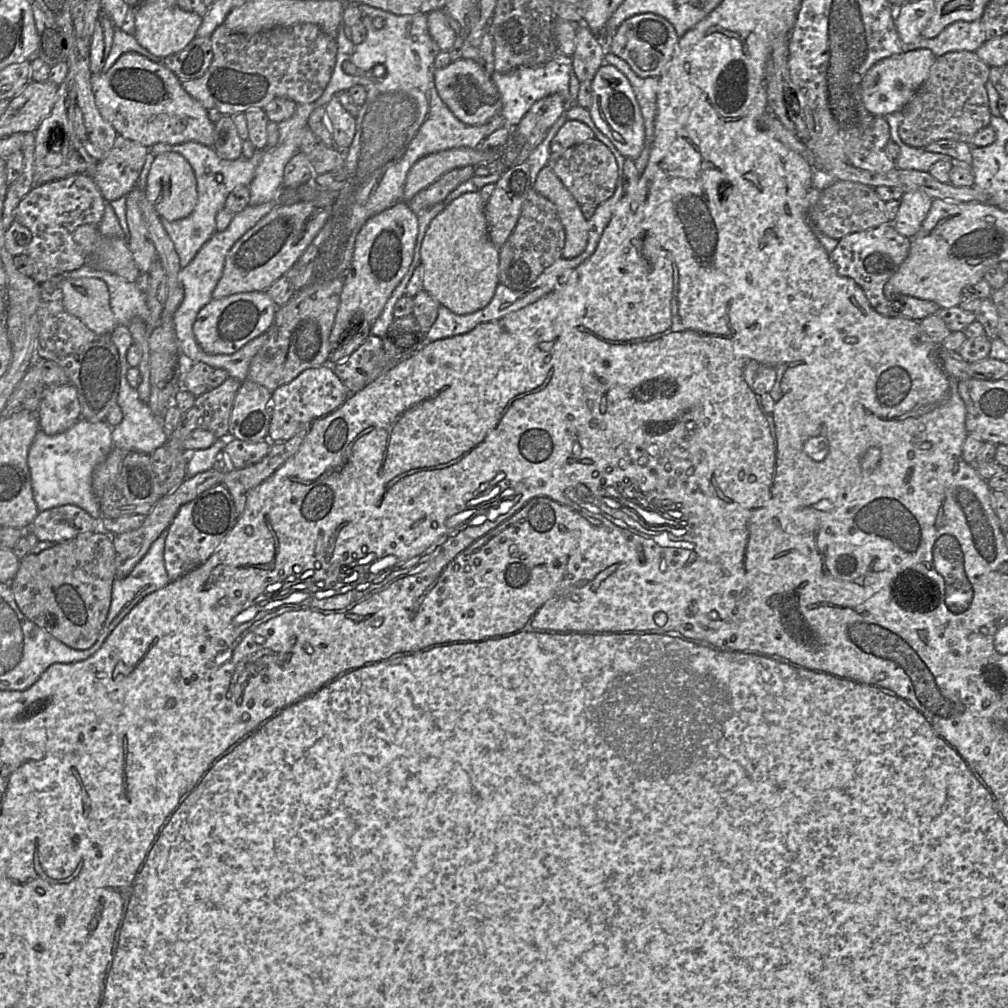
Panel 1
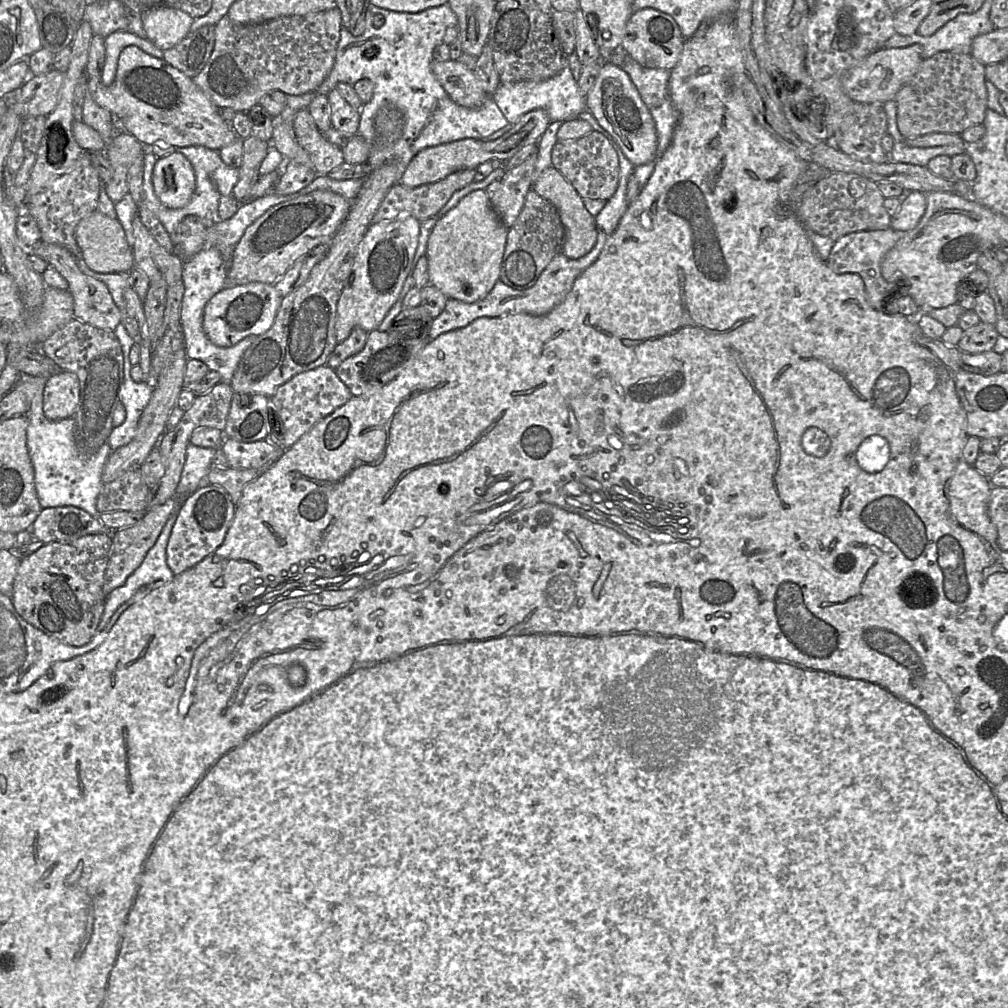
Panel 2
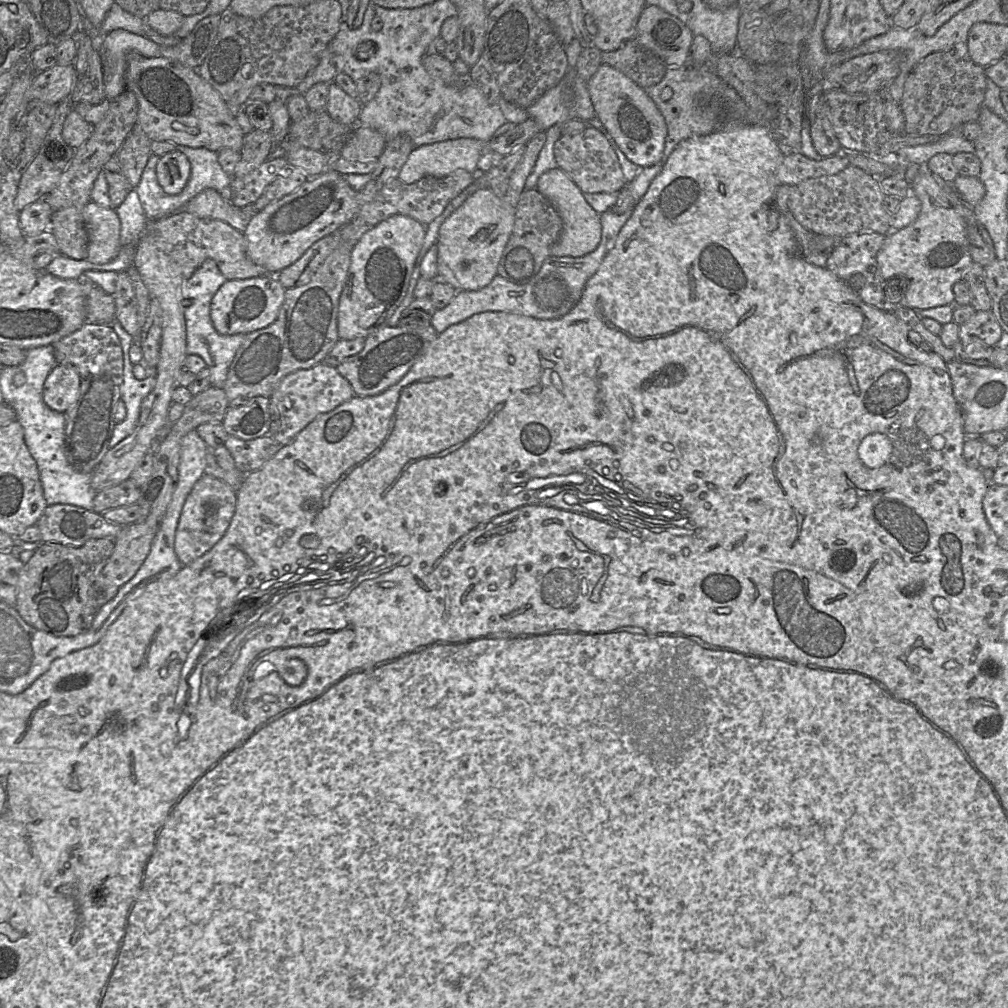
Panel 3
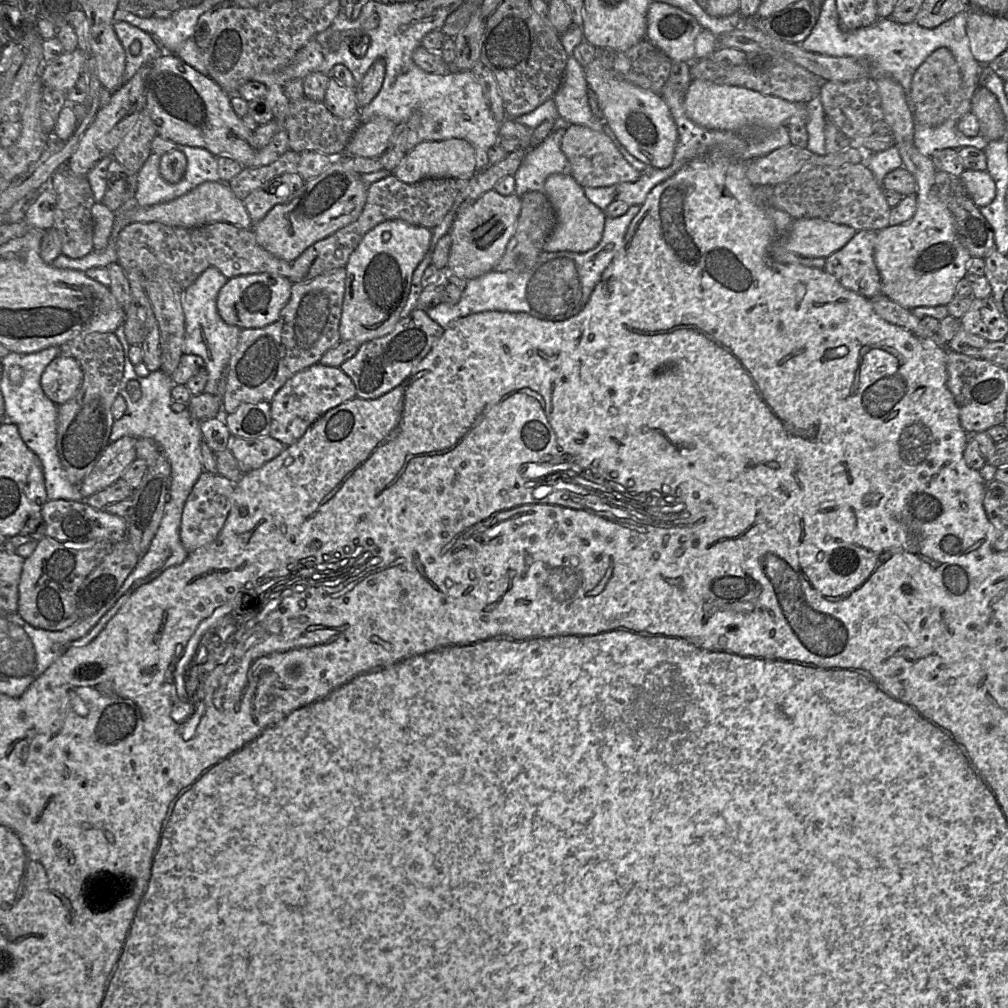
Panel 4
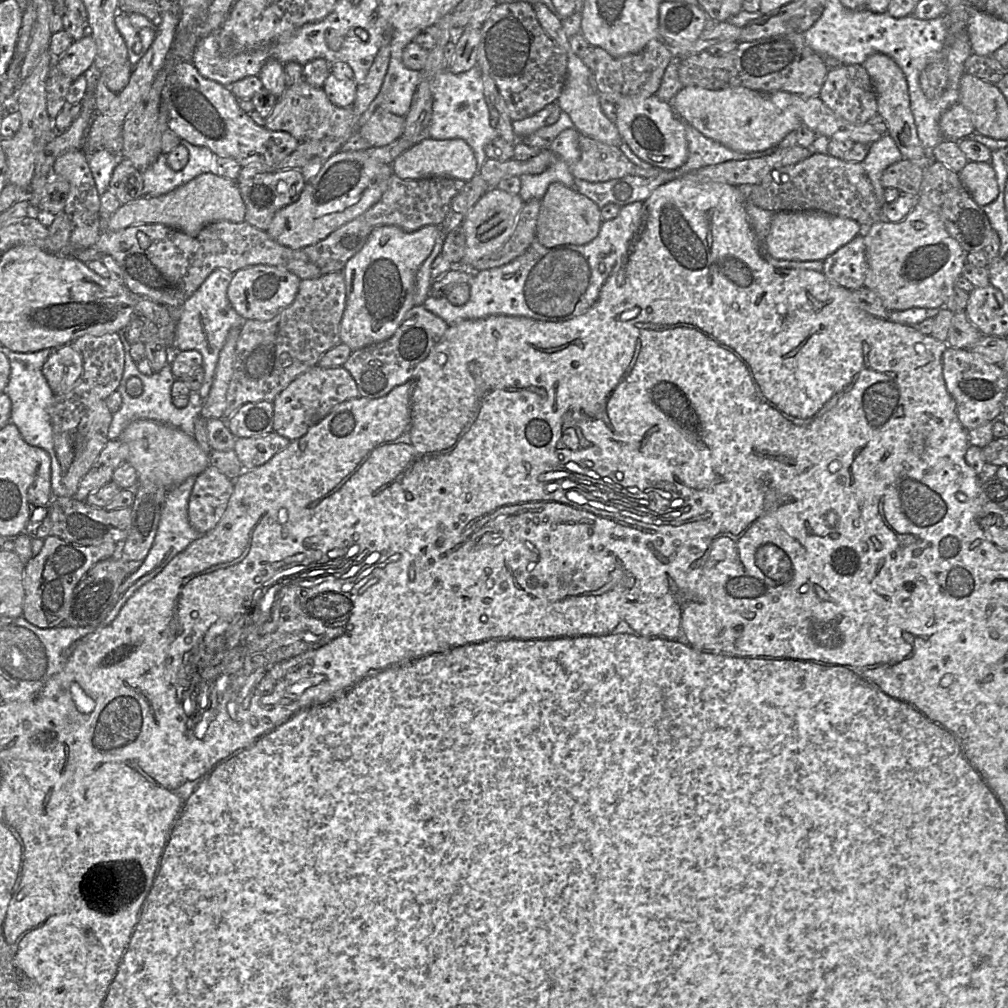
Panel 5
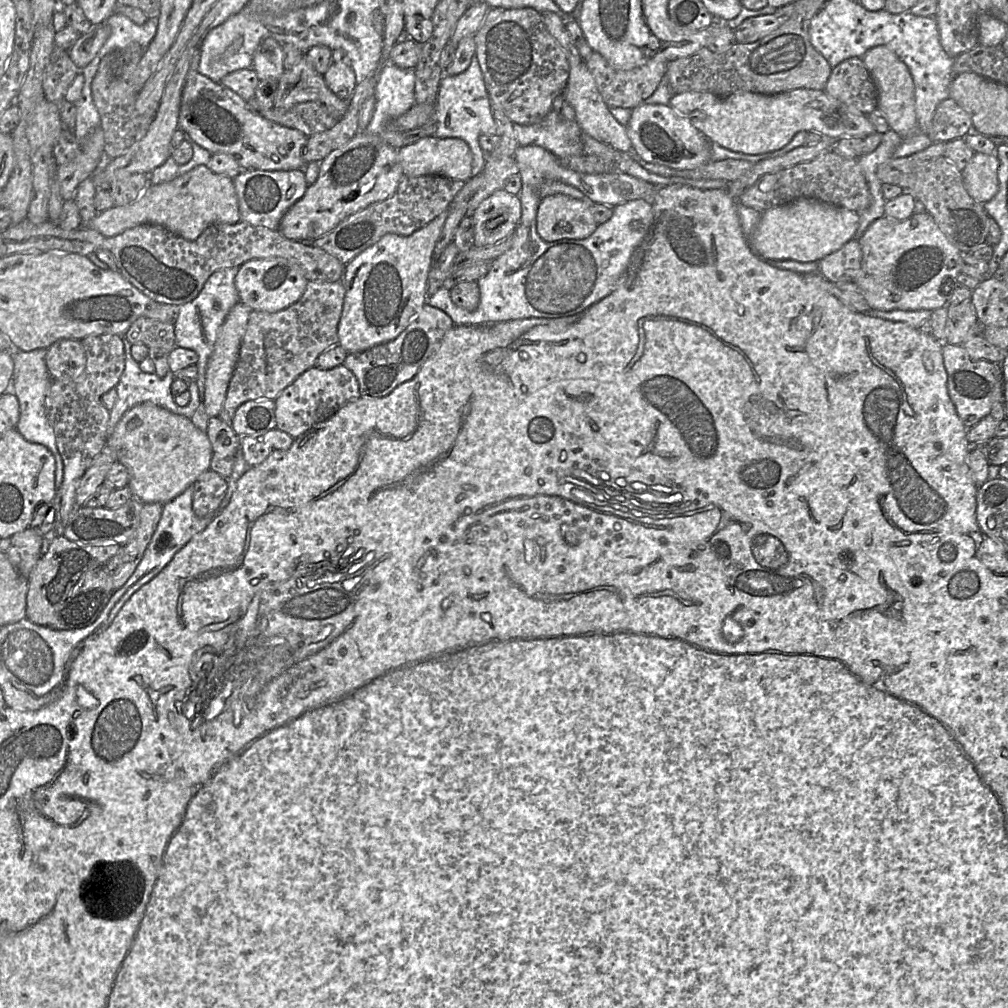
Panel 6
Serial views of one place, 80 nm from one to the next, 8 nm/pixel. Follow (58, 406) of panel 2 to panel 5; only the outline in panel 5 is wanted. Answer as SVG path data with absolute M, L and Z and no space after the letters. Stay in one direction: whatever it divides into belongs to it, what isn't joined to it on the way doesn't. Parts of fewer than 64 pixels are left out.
M71 343L62 345L58 348L49 348L49 349L54 349L54 351L50 354L50 356L47 358L45 361L43 367L42 367L42 372L49 384L49 387L51 388L52 392L55 395L61 395L69 390L71 390L75 384L79 381L81 378L81 375L83 373L83 358L80 352L78 352Z

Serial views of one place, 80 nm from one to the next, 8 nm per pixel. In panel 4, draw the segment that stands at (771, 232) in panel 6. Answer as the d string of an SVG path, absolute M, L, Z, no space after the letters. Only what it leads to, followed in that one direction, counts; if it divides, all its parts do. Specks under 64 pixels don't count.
M819 218L794 219L777 242L788 252L805 258L824 258L845 246L856 234L850 226Z

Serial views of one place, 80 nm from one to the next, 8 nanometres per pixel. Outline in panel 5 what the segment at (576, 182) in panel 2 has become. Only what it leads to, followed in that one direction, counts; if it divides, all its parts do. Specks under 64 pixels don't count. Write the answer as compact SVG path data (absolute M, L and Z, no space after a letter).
M584 134L579 135L579 148L580 156L573 165L570 165L571 173L574 178L586 180L588 182L605 182L628 175L655 177L661 171L666 171L656 167L652 169L642 169L628 160L619 147L605 144Z

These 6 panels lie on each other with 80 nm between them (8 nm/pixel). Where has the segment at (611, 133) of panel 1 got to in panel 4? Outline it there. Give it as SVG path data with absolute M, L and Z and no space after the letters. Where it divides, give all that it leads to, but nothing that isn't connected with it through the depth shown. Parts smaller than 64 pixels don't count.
M599 59L586 68L588 87L596 94L607 123L627 151L650 168L671 165L678 141L678 130L669 107L659 94L640 88L606 69Z

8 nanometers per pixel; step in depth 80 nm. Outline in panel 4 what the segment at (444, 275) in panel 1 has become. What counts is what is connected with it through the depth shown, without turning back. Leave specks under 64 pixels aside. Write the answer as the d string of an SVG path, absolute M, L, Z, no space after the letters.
M492 189L455 217L449 230L451 247L447 263L452 278L465 282L493 270L516 228L520 198L515 194L503 196Z

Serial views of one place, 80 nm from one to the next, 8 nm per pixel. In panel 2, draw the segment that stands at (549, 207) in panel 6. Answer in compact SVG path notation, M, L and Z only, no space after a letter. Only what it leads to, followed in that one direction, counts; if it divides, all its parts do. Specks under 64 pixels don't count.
M554 167L543 170L533 183L532 190L552 203L558 210L564 226L564 241L561 253L568 258L577 259L591 251L597 240L595 217L585 208L583 200L571 183Z

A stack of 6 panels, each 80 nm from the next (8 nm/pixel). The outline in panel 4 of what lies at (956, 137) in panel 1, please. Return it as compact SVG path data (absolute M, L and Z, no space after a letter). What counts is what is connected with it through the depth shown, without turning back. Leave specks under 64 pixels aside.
M936 49L917 68L912 77L909 95L914 106L914 124L938 126L955 112L963 99L963 80L959 67L948 49Z

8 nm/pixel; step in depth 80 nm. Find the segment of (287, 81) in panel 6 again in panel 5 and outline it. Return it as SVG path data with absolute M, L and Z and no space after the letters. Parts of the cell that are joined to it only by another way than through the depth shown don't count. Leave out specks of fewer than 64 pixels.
M301 80L286 87L277 99L271 114L265 119L264 127L271 131L285 131L300 143L309 140L335 138L341 144L346 143L354 133L358 132L361 116L353 105L338 107L330 102L323 87L314 87Z

